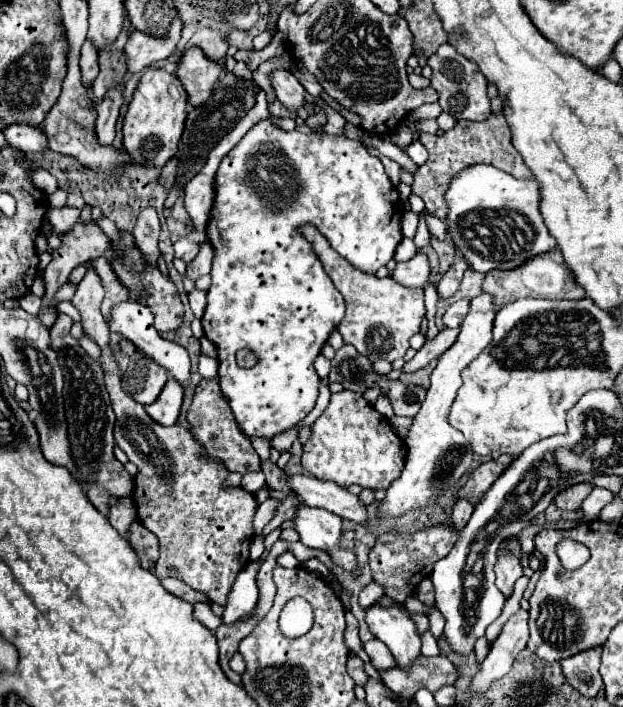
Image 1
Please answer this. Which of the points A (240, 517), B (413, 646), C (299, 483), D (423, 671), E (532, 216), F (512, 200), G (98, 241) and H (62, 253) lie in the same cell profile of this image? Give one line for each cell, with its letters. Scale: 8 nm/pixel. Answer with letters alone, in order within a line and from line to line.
A
B
C
D
E F
G H

